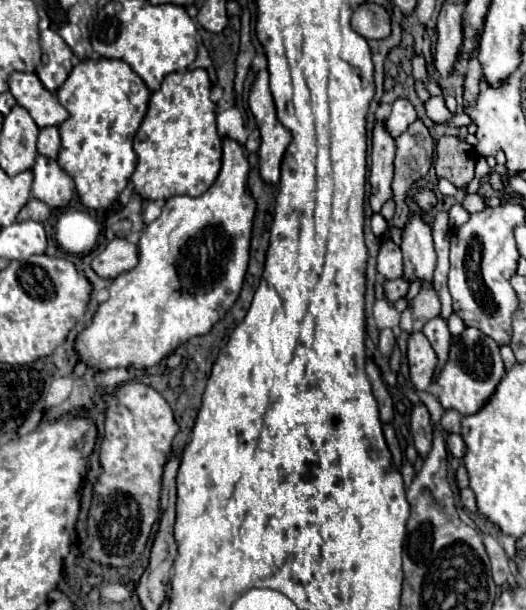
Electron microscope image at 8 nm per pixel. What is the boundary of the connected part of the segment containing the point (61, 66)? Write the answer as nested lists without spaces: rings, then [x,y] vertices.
[[[54,30],[40,32],[40,48],[42,62],[36,68],[36,74],[50,92],[56,92],[72,70],[72,50]]]

